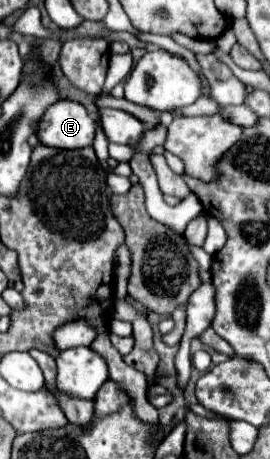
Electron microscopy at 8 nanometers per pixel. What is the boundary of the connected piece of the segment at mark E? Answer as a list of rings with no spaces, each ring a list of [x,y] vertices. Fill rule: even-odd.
[[[57,100],[39,122],[39,140],[45,146],[75,150],[93,144],[95,120],[73,100]]]

